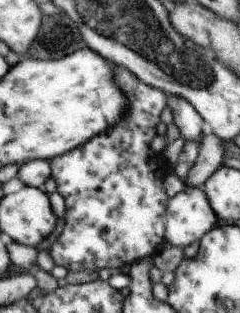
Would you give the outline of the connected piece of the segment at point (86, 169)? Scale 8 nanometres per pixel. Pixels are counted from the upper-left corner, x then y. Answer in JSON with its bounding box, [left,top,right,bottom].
[49,64,170,272]

